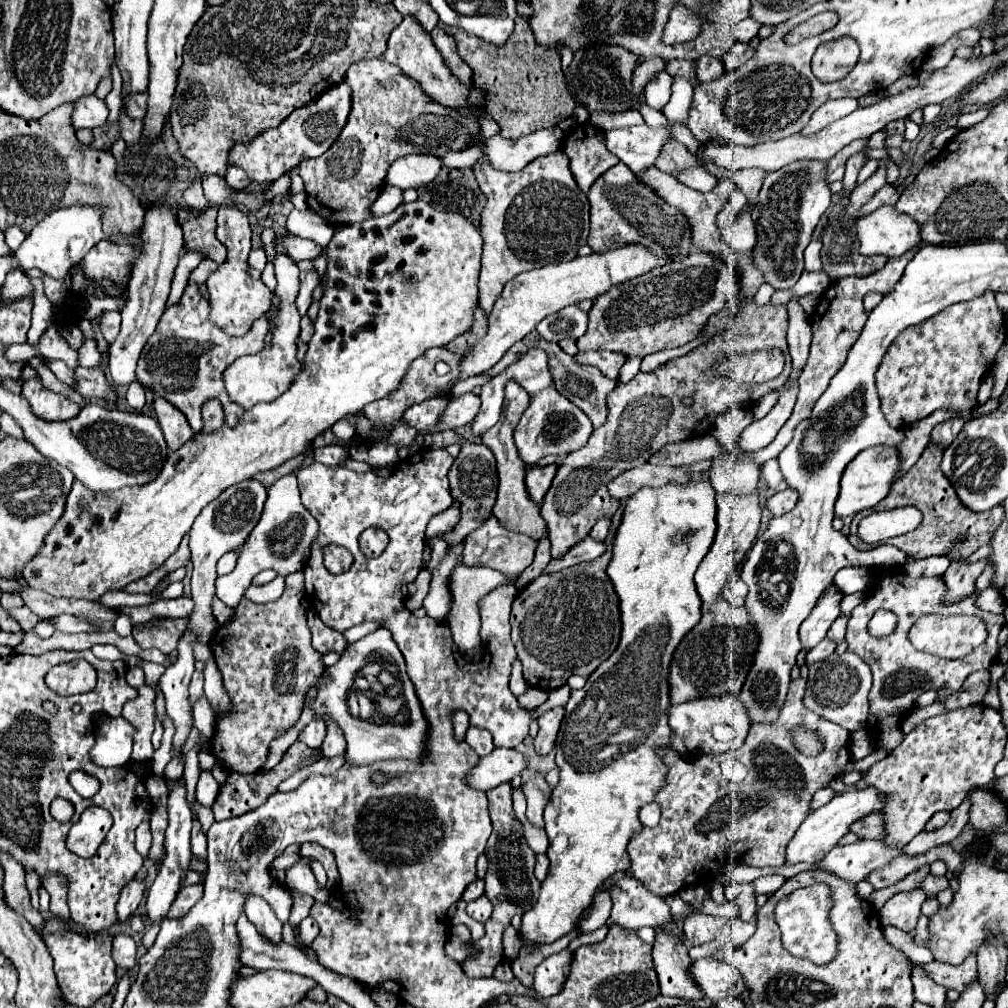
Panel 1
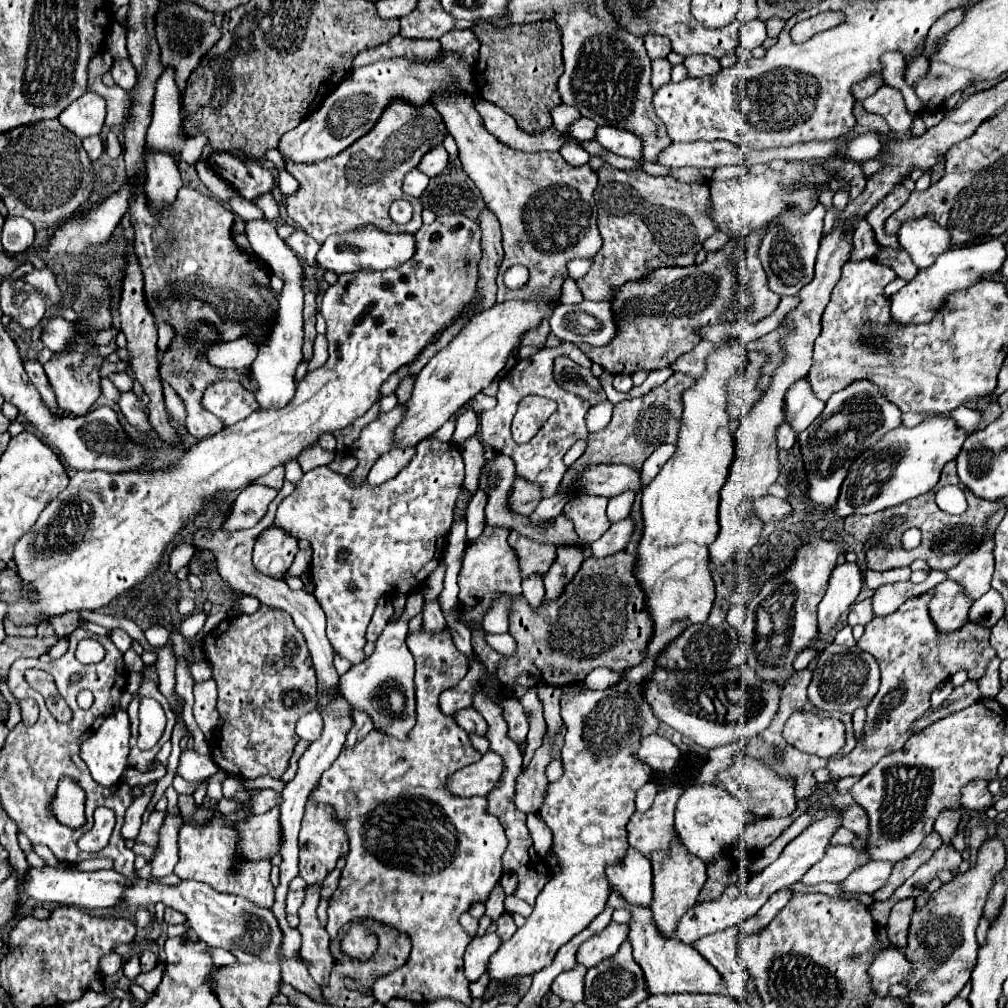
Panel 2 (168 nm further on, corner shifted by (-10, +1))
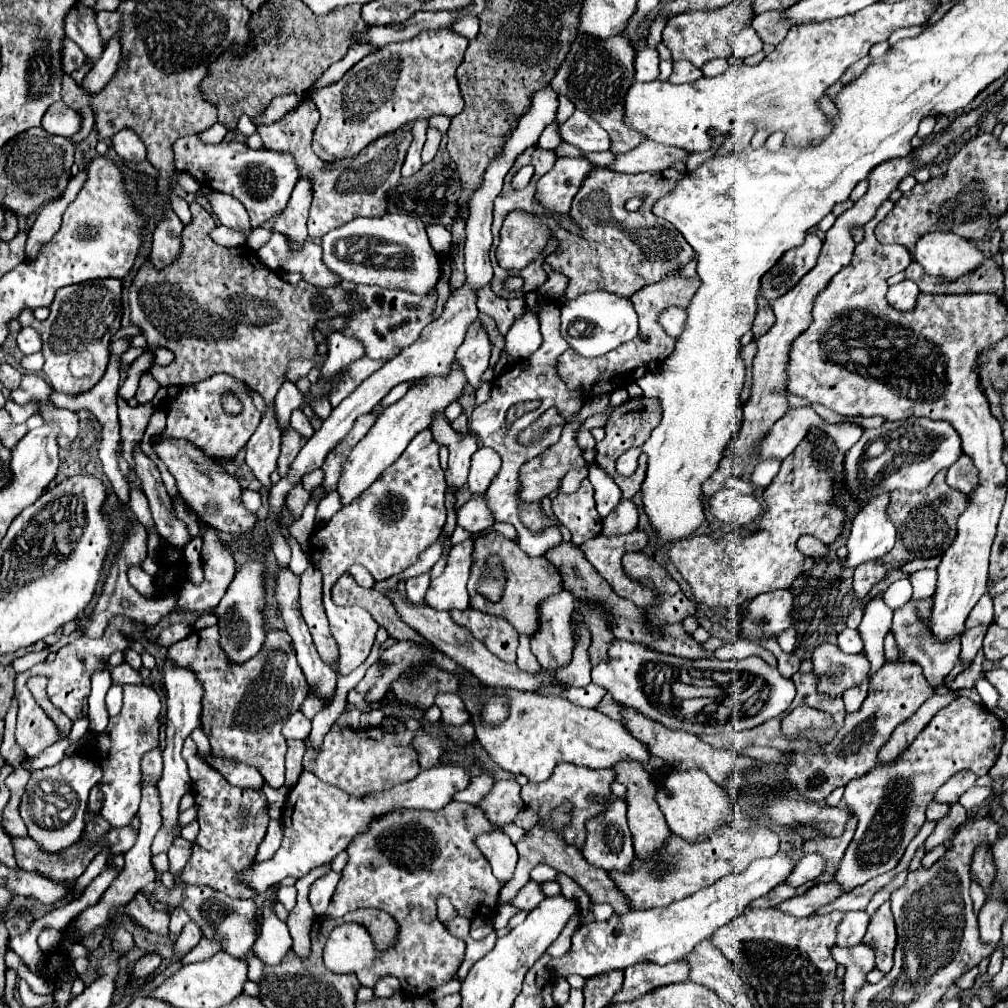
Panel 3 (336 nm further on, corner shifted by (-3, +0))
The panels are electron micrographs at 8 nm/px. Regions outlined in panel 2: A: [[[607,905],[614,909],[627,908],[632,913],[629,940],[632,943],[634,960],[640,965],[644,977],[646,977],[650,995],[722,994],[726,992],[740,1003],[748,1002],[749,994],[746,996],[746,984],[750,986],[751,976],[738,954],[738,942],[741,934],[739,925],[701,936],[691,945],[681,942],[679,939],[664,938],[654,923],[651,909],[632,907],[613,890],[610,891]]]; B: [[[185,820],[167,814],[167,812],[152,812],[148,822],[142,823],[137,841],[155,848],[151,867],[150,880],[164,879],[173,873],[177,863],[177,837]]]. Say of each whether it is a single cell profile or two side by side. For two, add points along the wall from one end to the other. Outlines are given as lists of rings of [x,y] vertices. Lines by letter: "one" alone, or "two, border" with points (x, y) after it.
A: two, border (693, 945), (719, 972), (726, 991)
B: two, border (167, 814), (159, 829), (156, 849)

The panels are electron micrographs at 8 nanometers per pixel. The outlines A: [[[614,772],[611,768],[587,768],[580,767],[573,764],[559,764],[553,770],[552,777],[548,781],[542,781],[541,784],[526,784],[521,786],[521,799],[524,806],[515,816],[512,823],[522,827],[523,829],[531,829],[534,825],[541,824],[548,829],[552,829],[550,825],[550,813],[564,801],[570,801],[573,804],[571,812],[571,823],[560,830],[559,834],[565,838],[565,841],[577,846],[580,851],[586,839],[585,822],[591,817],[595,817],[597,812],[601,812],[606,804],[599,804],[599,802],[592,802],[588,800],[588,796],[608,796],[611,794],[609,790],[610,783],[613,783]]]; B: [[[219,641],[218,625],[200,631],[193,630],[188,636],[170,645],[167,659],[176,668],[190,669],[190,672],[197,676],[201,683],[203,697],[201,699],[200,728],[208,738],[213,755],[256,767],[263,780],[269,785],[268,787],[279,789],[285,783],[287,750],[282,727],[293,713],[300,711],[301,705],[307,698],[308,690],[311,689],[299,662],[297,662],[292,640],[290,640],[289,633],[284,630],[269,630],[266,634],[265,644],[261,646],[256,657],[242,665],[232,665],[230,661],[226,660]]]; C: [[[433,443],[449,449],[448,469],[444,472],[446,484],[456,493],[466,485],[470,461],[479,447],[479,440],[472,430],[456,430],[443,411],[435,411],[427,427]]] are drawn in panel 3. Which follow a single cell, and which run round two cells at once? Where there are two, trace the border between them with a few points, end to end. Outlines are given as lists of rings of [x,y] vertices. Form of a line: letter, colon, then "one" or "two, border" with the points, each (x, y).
A: two, border (524, 804), (527, 803), (537, 812), (540, 823)
B: one
C: one

